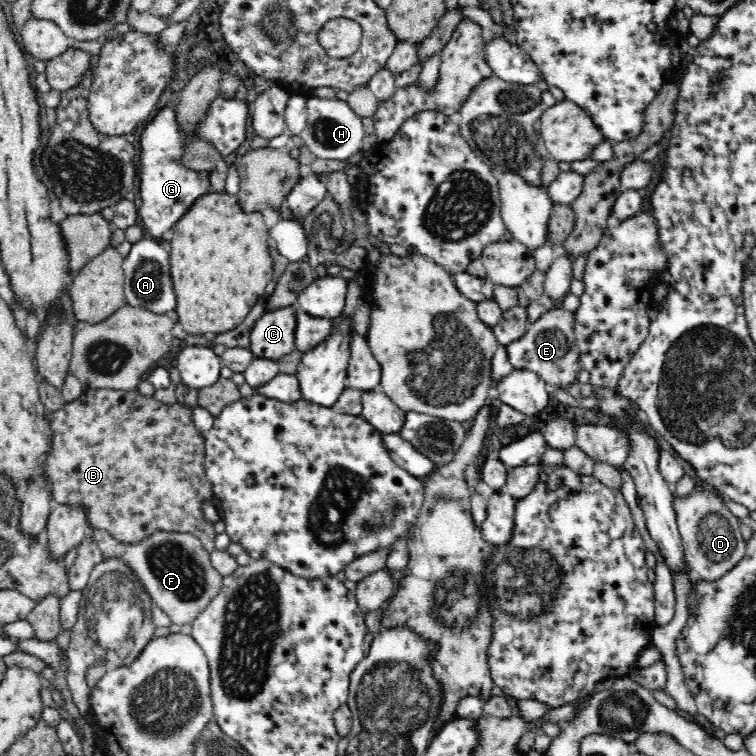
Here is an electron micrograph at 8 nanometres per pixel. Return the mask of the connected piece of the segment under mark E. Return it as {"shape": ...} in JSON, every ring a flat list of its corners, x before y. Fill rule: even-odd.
{"shape":[[560,306,552,308,534,323,530,323,524,336,505,345,514,369,527,369,538,374,548,384,552,393,557,387,565,390,569,384,576,383,583,369,580,365,580,348,576,348,573,318,574,312]]}

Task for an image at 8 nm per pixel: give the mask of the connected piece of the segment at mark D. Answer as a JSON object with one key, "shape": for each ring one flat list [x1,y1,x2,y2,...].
{"shape":[[704,486,700,490,703,492,696,489,692,491,684,499,675,494,674,500,676,524,683,540,685,560,695,576,715,581,744,558,747,542,740,533,738,518,726,508,712,488]]}

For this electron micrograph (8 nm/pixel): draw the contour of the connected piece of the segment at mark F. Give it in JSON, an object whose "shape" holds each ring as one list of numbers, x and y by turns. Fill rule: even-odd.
{"shape":[[156,531,139,543,126,543,121,561,132,569,141,585,153,600,154,606,161,608,171,620,171,624,191,624,210,601,220,592,223,576,211,565,209,552,201,540,189,532]]}

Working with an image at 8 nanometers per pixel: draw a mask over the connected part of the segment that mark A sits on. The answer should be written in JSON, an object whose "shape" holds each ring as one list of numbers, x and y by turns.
{"shape":[[142,238,132,244,122,264,125,274,124,292,128,305,144,308,156,314,168,314,176,308,176,294,172,288,168,258,170,256,162,248,159,240]]}

